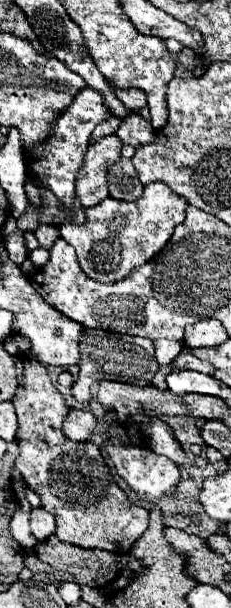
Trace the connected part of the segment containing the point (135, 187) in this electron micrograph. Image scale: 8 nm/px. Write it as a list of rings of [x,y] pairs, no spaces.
[[[123,158],[115,166],[111,166],[107,180],[109,180],[109,186],[115,188],[117,200],[133,202],[143,194],[143,184],[139,182],[137,172],[129,158]]]

